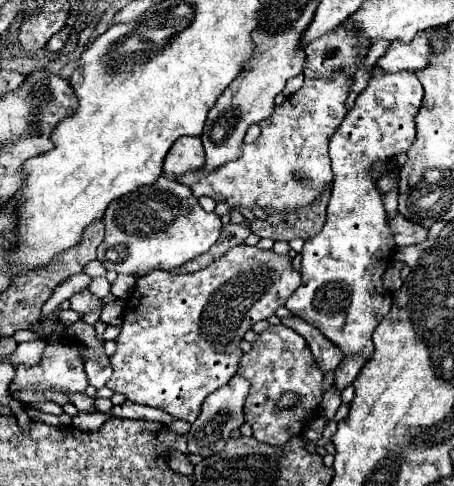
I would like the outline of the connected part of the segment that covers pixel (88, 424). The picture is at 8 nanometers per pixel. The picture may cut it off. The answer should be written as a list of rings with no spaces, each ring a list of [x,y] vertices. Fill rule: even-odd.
[[[78,412],[74,418],[72,418],[72,424],[76,428],[82,428],[86,432],[92,432],[96,428],[100,428],[100,424],[104,424],[104,418],[106,414],[100,414],[100,412]]]

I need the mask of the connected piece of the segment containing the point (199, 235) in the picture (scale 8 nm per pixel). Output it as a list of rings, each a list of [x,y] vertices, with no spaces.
[[[158,176],[154,184],[112,200],[104,212],[104,224],[106,238],[98,246],[98,260],[116,274],[132,274],[136,278],[154,270],[178,268],[208,252],[222,228],[220,218],[202,210],[188,186],[168,176]]]

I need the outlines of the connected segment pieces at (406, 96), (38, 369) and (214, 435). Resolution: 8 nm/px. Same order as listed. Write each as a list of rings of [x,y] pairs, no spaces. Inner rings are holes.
[[[402,70],[394,74],[378,74],[372,76],[366,90],[356,98],[354,106],[348,110],[344,122],[336,130],[330,140],[330,160],[334,170],[334,184],[328,202],[328,218],[324,228],[304,242],[302,250],[302,284],[286,302],[286,308],[308,322],[310,326],[320,328],[320,332],[336,342],[342,348],[344,356],[364,354],[372,356],[372,332],[380,324],[380,320],[390,312],[392,296],[382,286],[382,274],[390,264],[394,250],[394,232],[388,224],[388,216],[384,212],[384,194],[376,186],[372,166],[382,160],[392,160],[398,154],[406,154],[416,138],[414,116],[422,104],[422,84],[412,70]]]
[[[62,340],[58,344],[48,344],[42,356],[42,362],[38,366],[18,366],[16,376],[10,384],[10,392],[16,390],[34,390],[34,392],[46,392],[46,390],[66,390],[70,394],[84,392],[88,386],[88,380],[84,376],[84,360],[80,358],[80,344],[76,340]]]
[[[236,374],[236,376],[232,376],[232,380],[228,384],[224,384],[224,388],[220,388],[220,392],[212,392],[212,396],[208,396],[198,420],[192,424],[190,432],[186,434],[190,454],[212,456],[224,448],[226,440],[230,438],[230,432],[240,428],[244,422],[242,408],[244,408],[244,400],[246,400],[248,392],[250,392],[250,382],[244,376]]]

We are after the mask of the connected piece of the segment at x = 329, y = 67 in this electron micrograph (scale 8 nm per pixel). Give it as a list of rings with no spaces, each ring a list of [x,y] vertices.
[[[342,26],[328,32],[328,36],[322,36],[320,40],[314,40],[304,52],[304,76],[306,78],[326,78],[332,76],[334,70],[342,70],[348,76],[354,76],[356,72],[356,52],[352,52],[352,36],[344,32]]]

